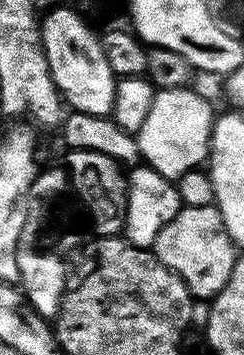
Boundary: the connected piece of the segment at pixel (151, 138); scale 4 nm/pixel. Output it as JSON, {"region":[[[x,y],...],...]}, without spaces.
{"region":[[[189,87],[159,89],[142,130],[136,133],[145,163],[171,180],[199,169],[211,155],[216,114],[209,102],[193,90]]]}

